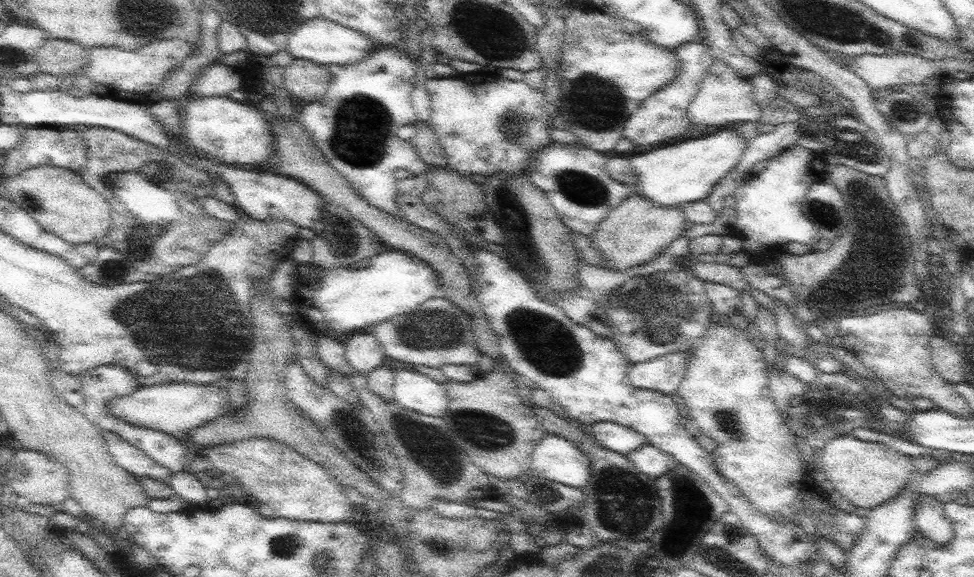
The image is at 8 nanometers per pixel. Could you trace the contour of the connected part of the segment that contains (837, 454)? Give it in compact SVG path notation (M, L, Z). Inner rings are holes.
M837 436L829 440L819 454L819 470L833 484L835 492L843 496L853 508L865 508L871 512L875 506L883 506L883 502L891 502L909 482L915 472L913 460L895 448L877 444L877 442L861 442L853 436Z

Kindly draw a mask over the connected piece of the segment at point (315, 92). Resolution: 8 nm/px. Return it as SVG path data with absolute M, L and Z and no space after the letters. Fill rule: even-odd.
M293 60L283 72L283 86L291 94L293 100L303 104L319 102L329 86L331 72L329 66L321 66L317 62Z

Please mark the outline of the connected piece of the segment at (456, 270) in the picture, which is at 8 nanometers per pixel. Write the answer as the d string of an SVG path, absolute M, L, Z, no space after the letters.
M273 118L271 120L271 130L275 134L275 142L277 142L277 154L279 154L279 172L281 174L291 174L293 180L303 182L307 186L311 186L313 190L317 190L319 194L323 194L323 198L327 198L329 204L341 206L345 208L353 218L357 218L359 222L363 222L377 238L379 244L387 244L389 248L397 248L401 252L413 254L425 262L429 262L437 274L439 274L439 284L441 284L441 292L449 302L453 302L455 306L459 306L469 318L473 318L477 312L483 312L479 300L475 298L473 286L471 286L471 278L469 272L465 268L465 264L451 252L451 248L445 244L443 236L427 232L403 218L395 218L385 214L383 210L371 206L367 200L363 200L363 196L357 194L357 190L353 190L347 180L329 164L329 160L323 156L323 152L317 148L317 144L313 142L313 136L307 134L305 126L301 120L293 120L293 118Z

